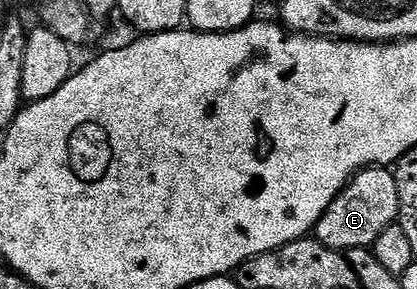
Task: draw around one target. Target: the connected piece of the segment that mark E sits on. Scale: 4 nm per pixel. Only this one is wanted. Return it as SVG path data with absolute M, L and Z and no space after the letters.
M365 167L358 171L347 188L325 209L317 221L313 235L321 245L334 251L354 253L370 248L399 217L399 198L394 170L385 167Z

